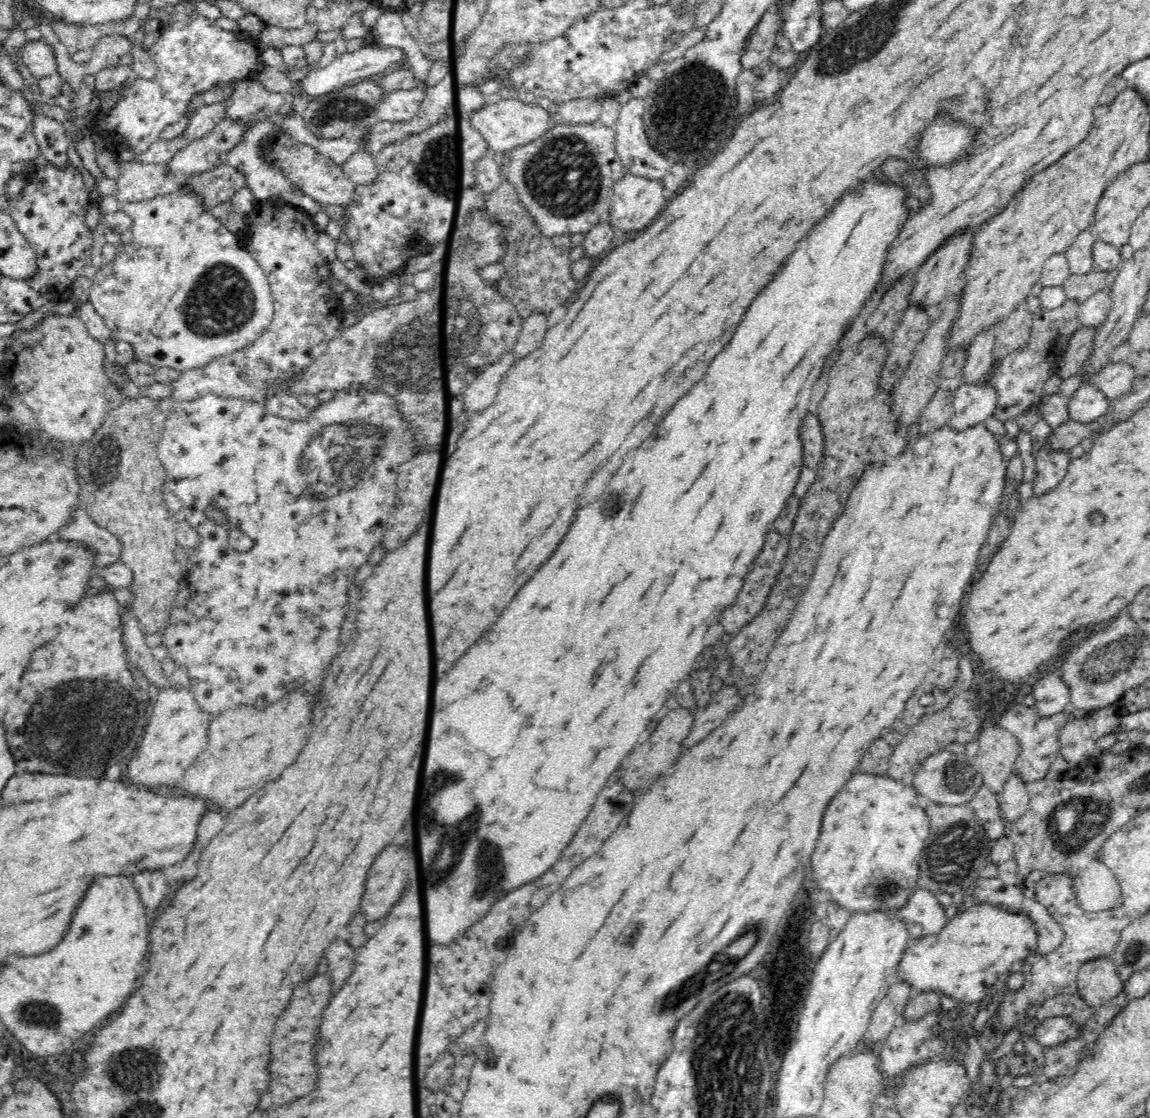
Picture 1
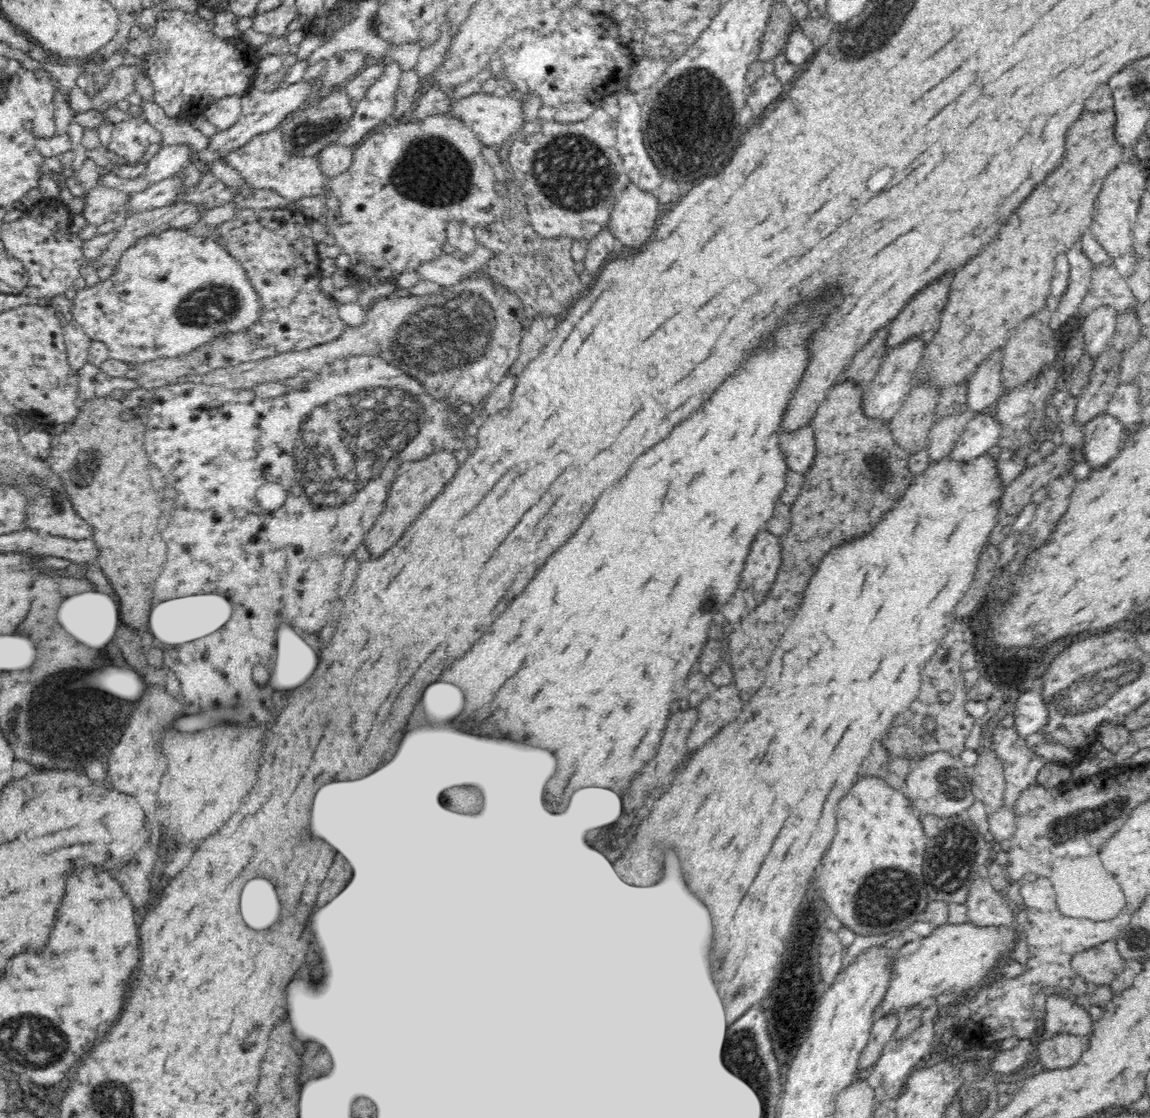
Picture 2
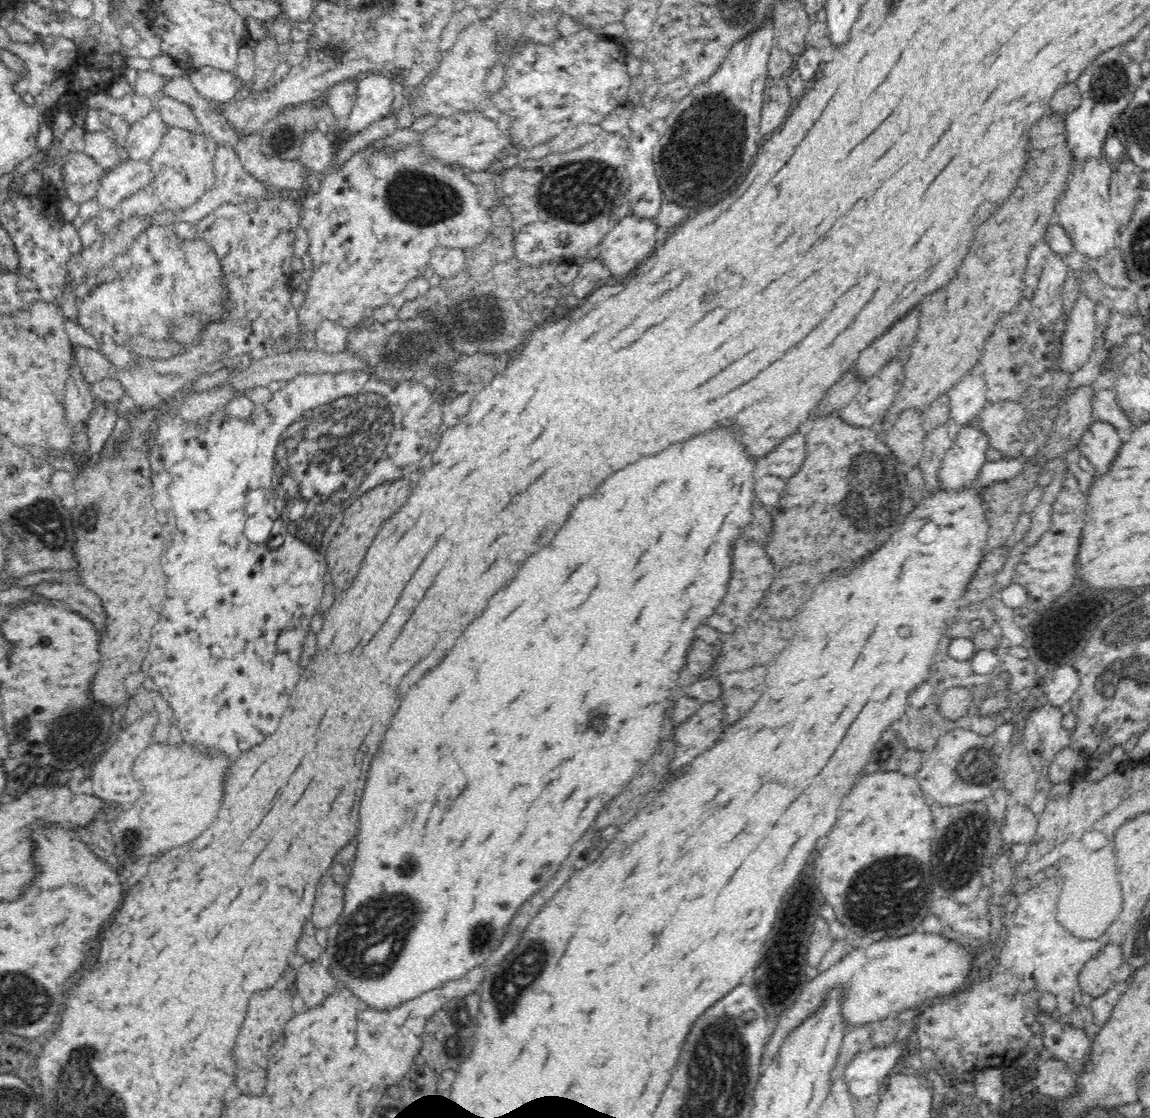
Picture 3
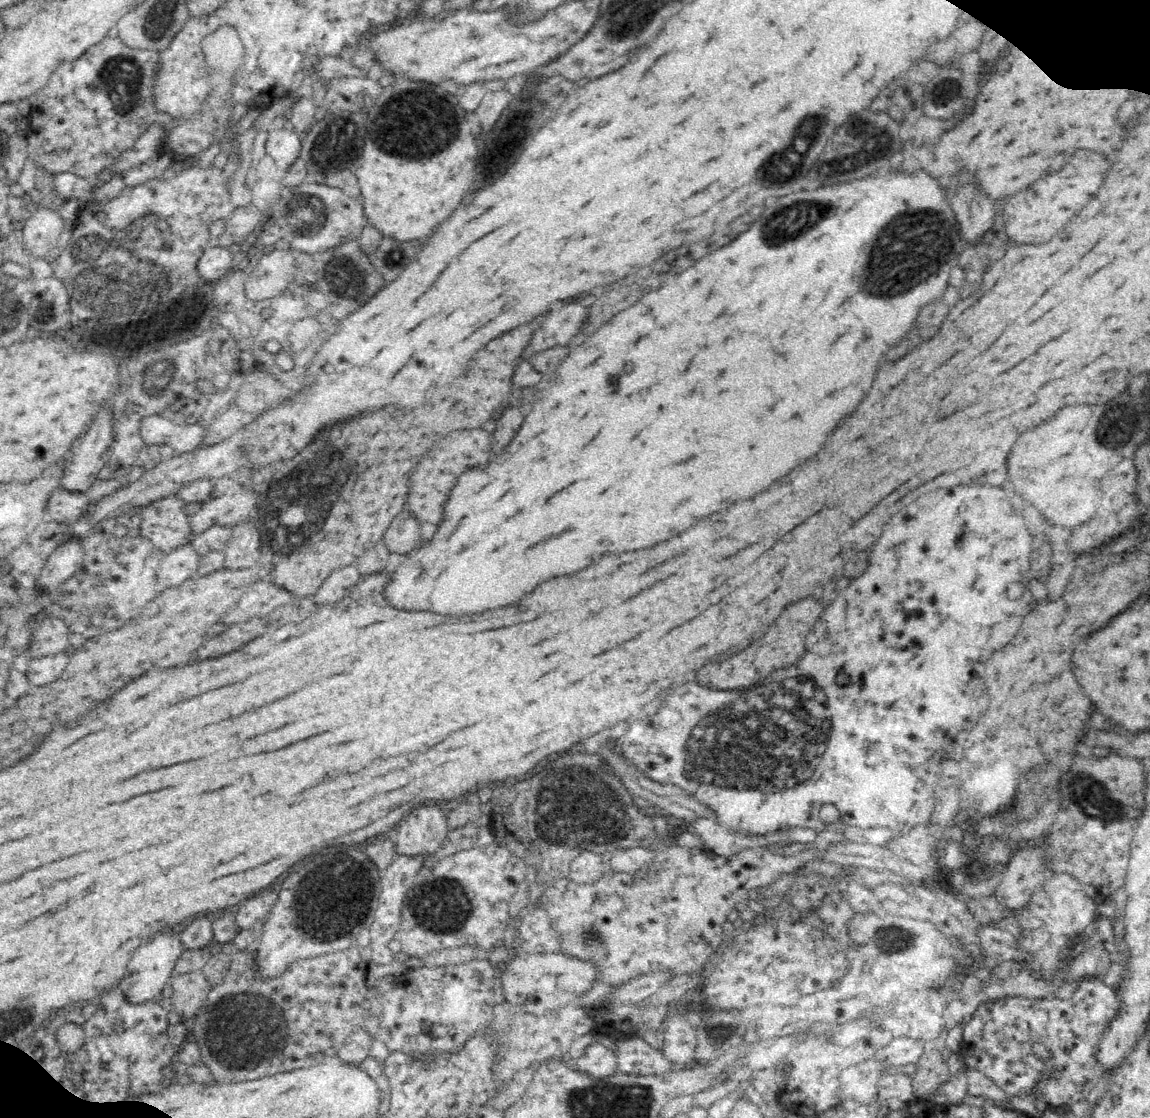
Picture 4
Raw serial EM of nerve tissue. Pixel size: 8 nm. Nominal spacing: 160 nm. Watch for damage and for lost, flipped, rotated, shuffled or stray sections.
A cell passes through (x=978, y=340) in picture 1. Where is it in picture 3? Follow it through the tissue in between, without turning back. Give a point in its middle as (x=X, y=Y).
(x=968, y=399)

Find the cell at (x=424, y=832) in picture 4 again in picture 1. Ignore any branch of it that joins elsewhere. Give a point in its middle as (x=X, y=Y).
(x=636, y=201)

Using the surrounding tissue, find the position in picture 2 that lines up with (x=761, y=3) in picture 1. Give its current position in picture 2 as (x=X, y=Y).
(x=764, y=5)

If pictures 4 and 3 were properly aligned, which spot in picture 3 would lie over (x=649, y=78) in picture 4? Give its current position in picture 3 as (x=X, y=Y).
(x=670, y=1025)

